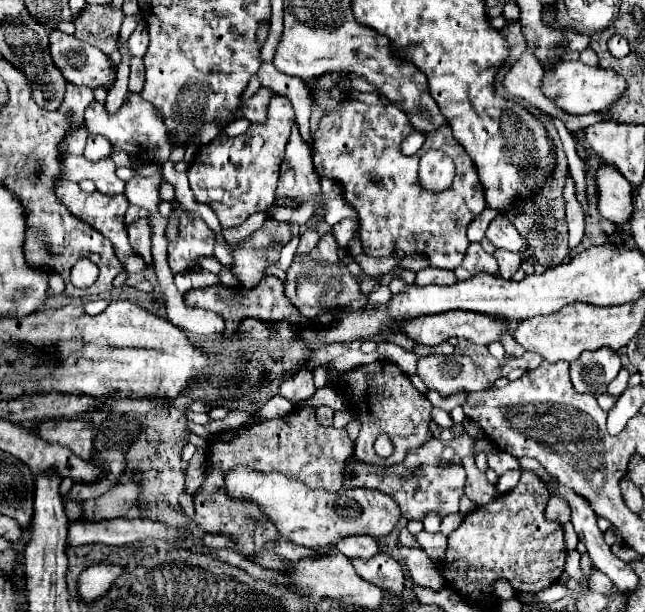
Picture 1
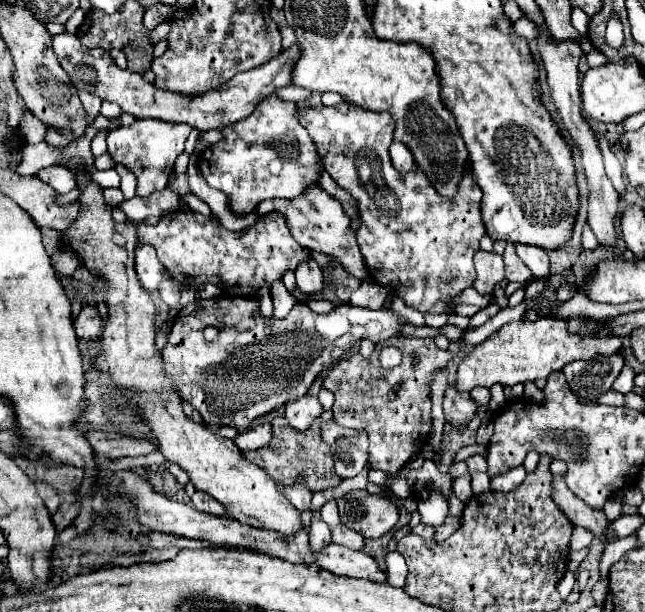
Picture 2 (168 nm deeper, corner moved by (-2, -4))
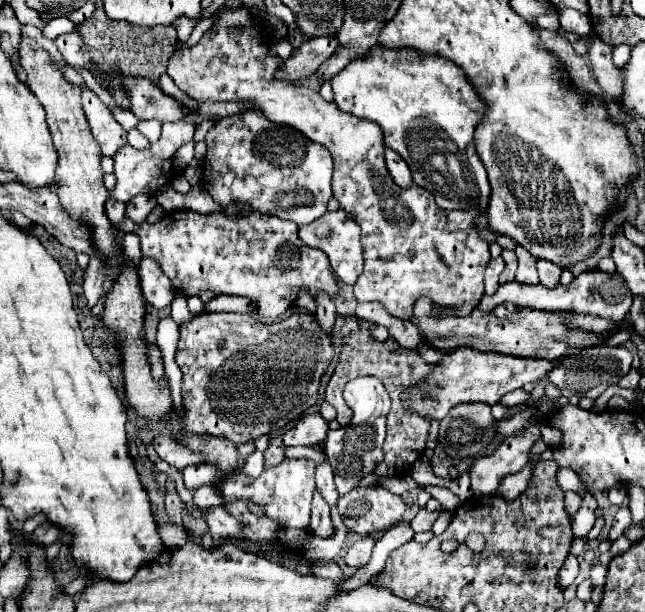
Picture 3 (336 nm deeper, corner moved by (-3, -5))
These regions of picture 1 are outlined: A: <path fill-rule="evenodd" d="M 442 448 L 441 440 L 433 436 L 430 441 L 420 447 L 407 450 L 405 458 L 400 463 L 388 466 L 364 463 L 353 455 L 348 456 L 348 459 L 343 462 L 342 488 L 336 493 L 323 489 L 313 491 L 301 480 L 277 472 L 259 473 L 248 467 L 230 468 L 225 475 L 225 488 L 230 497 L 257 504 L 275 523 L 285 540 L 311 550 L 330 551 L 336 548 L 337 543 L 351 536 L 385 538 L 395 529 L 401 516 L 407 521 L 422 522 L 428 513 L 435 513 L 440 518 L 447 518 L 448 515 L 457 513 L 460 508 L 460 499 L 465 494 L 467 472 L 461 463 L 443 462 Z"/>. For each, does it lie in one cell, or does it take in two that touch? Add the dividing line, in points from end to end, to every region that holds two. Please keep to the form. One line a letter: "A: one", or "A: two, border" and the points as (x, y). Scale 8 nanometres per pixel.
A: two, border (342, 487), (364, 487), (380, 490), (399, 507), (402, 515)

